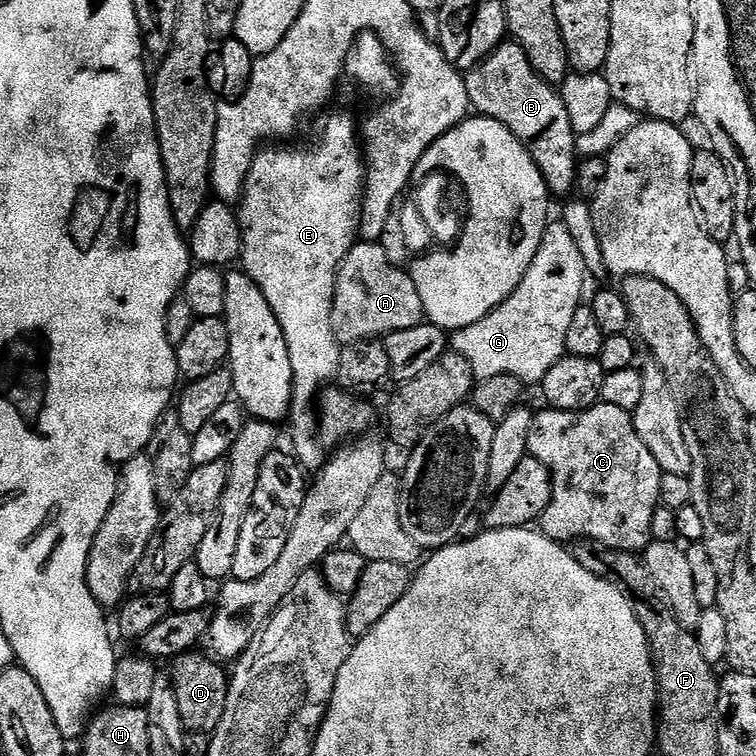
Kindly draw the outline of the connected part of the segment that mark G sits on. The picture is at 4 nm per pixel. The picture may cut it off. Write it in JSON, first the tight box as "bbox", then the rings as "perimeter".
{"bbox":[450,222,586,386],"perimeter":[[[562,222],[549,223],[542,234],[542,242],[538,246],[538,254],[534,254],[534,262],[526,270],[522,282],[511,294],[501,302],[486,318],[474,322],[474,326],[459,328],[450,336],[451,351],[462,354],[466,362],[470,362],[470,370],[476,380],[498,378],[498,374],[510,374],[518,378],[521,384],[531,386],[539,385],[546,378],[550,366],[557,364],[565,356],[566,334],[574,317],[574,312],[582,305],[580,295],[584,292],[586,273],[582,262],[582,253],[570,230]]]}

